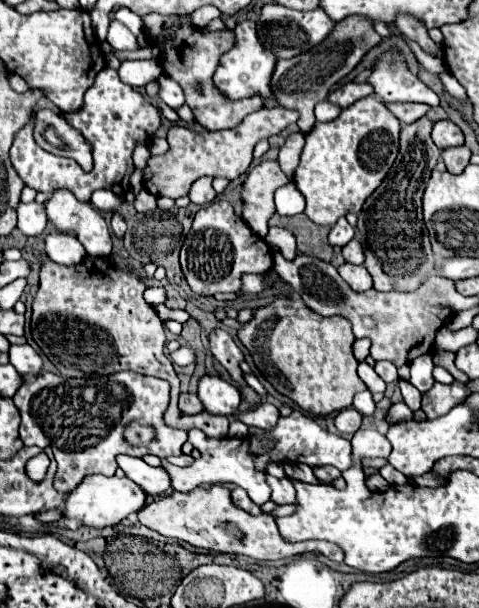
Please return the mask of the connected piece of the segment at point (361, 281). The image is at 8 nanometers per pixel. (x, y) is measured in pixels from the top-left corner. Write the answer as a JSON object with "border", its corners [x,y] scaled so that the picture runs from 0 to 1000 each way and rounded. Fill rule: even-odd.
{"border":[[[716,434],[704,441],[708,454],[733,470],[733,477],[741,480],[762,480],[779,470],[779,461],[770,454],[770,447],[762,444],[762,438],[741,438],[741,434]]]}

